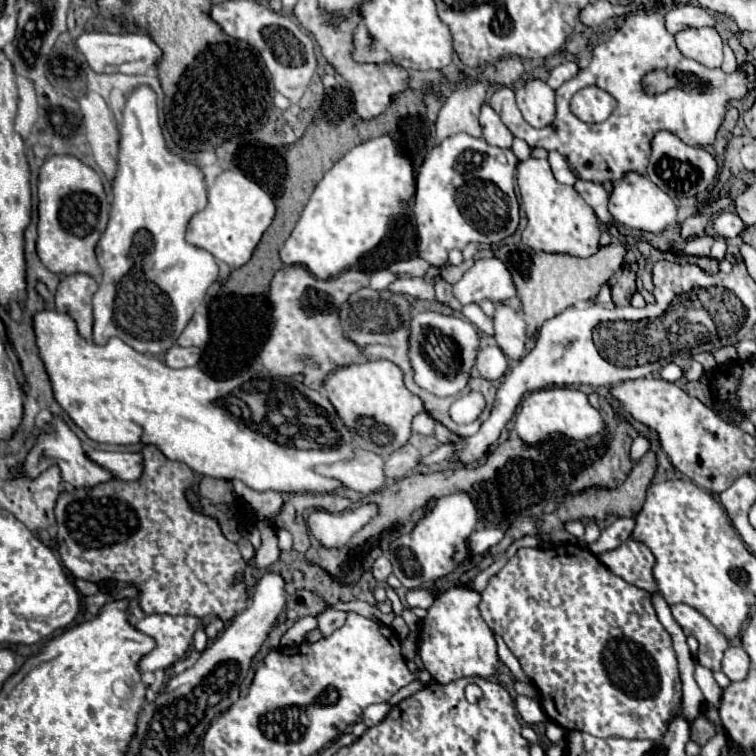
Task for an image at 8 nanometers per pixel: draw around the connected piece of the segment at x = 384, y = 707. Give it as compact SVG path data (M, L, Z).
M372 704L372 706L368 706L368 708L364 710L362 722L364 722L366 726L374 726L374 724L378 724L380 720L384 720L384 716L388 714L388 710L390 710L390 704Z

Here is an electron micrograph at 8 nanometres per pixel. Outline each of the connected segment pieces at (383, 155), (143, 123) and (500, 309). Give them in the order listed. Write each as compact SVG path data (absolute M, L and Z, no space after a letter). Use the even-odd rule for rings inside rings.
M376 136L354 146L318 182L302 220L280 250L282 262L304 264L322 280L338 276L386 238L394 222L406 214L414 192L414 164L400 152L392 136Z
M136 86L128 96L126 96L126 104L124 104L124 110L122 110L122 122L120 122L120 144L118 144L118 170L116 170L116 176L112 180L112 194L114 194L114 200L112 200L112 208L110 208L110 220L108 220L108 228L104 230L98 246L96 246L96 256L98 256L98 262L104 270L104 278L102 278L102 284L98 288L98 292L94 294L94 300L92 300L92 306L94 306L94 342L96 344L106 344L112 336L124 340L128 346L132 346L134 350L142 352L142 354L150 354L150 356L162 356L166 354L174 344L176 340L180 338L180 334L184 332L184 328L188 326L196 306L202 304L204 300L204 294L206 290L216 282L218 278L218 264L214 260L212 254L208 254L206 250L198 248L198 246L192 246L186 242L184 234L186 234L186 224L188 220L206 206L206 180L204 180L204 172L200 166L188 162L188 160L182 160L178 158L168 146L166 146L166 140L164 140L164 134L162 134L162 128L158 124L158 102L156 102L156 94L150 86Z
M496 304L492 324L494 324L494 338L502 348L502 352L508 358L520 360L526 342L526 322L520 316L516 316L514 308L506 304Z

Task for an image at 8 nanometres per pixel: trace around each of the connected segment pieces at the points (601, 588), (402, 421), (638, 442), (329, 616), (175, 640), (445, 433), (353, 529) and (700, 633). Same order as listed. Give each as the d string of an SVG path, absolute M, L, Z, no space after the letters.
M560 544L560 546L548 546L548 548L520 548L508 562L506 566L494 574L488 580L488 586L482 592L482 602L480 602L480 614L484 622L496 630L510 648L510 652L518 658L522 670L526 676L538 686L540 690L540 700L542 706L548 714L548 718L556 724L560 724L566 730L580 730L588 732L592 736L632 736L640 740L656 740L666 732L668 720L672 720L680 708L682 702L682 684L678 676L678 664L676 664L676 654L672 648L672 638L664 630L664 626L658 622L652 596L646 590L640 590L628 582L624 582L620 576L612 574L588 548L582 548L578 544Z
M368 360L362 364L342 366L324 380L324 388L328 400L336 408L340 420L352 432L356 444L362 450L370 450L380 456L390 456L394 450L406 444L412 434L412 418L424 410L422 400L404 386L402 370L388 360Z
M638 436L638 438L632 442L632 450L630 450L632 460L638 462L638 460L648 452L648 450L650 450L650 440L644 438L644 436Z
M326 608L320 616L318 616L318 624L320 624L320 632L322 636L330 636L334 630L338 630L346 620L346 612L338 612L334 608Z
M146 614L134 622L134 628L156 640L156 648L138 662L140 672L154 672L172 666L182 660L192 644L194 632L204 626L194 616L168 616L168 614Z
M436 422L434 436L436 436L440 442L456 442L456 440L458 440L458 436L456 436L452 430L448 430L444 424L440 424L440 422Z
M374 502L362 504L356 510L346 510L342 514L312 510L308 516L308 528L314 534L314 538L320 540L326 548L340 548L374 516L376 516Z
M686 604L670 606L670 610L672 610L672 616L676 618L676 622L682 626L684 634L694 636L700 642L696 660L710 670L720 670L722 654L730 646L728 638L724 638L724 634L720 634L720 630L716 630L716 626L712 626L712 622L708 622L708 618L704 618L698 610L694 610Z

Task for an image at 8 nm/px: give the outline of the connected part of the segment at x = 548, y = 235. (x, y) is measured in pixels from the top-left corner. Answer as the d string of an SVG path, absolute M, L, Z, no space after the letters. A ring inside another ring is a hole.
M524 160L516 170L520 198L528 216L522 242L536 252L568 252L572 256L590 256L598 250L600 228L594 210L572 188L554 180L548 160Z

